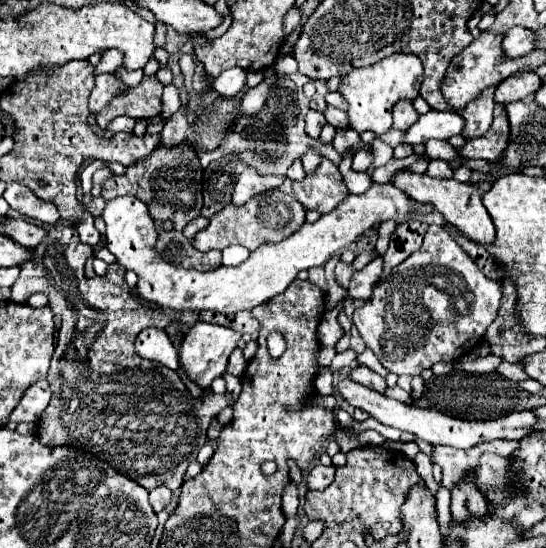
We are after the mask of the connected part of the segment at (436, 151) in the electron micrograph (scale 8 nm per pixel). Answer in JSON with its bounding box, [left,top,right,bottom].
[426,139,456,161]

